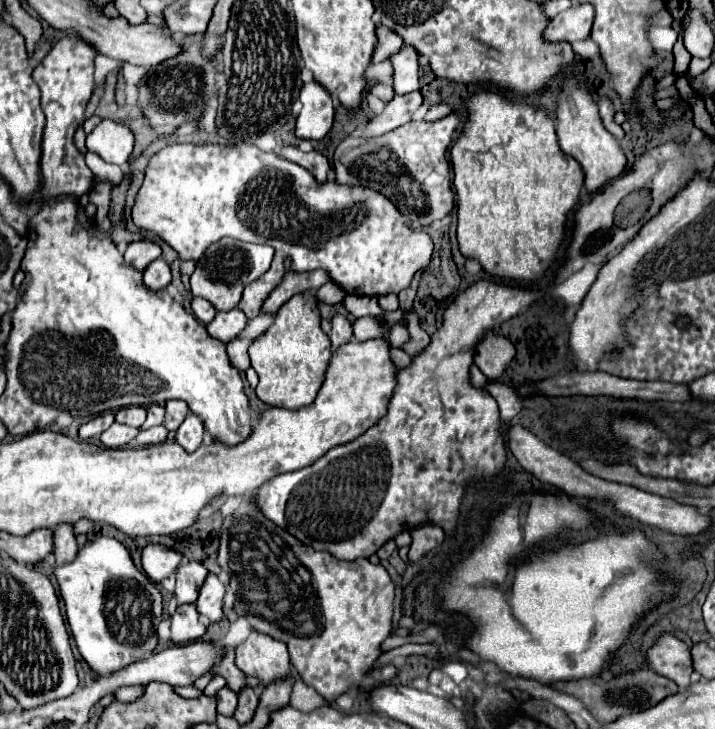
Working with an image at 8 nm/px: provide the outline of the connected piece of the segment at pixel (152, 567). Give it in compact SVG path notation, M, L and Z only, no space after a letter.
M148 544L142 550L142 568L150 580L160 582L176 572L182 562L182 554L162 544Z

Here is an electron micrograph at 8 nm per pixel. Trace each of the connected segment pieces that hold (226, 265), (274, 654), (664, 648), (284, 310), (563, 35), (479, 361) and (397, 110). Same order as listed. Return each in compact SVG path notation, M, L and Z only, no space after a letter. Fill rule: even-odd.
M224 238L200 258L200 264L196 264L194 274L190 276L190 288L194 296L206 298L218 312L228 312L236 308L240 302L240 294L244 284L256 280L260 274L264 274L270 268L274 250L270 246L260 246L260 244L248 244L240 242L234 238Z
M252 632L238 648L236 648L236 666L246 674L260 680L258 692L264 686L272 684L272 680L280 680L292 674L290 656L278 640L264 636L260 632Z
M666 632L660 638L656 638L654 646L650 646L646 652L646 660L652 670L656 670L660 676L674 680L680 686L680 690L690 686L690 648L672 632Z
M312 292L294 296L284 304L278 314L274 316L274 324L258 336L250 346L250 360L252 368L256 370L260 382L256 386L256 396L274 408L288 408L298 410L314 402L322 382L326 368L332 358L332 348L340 348L342 344L350 342L352 338L352 326L350 320L344 316L332 318L332 330L330 340L320 328L320 312L318 304ZM332 342L332 348L330 348Z
M572 4L566 12L554 16L544 28L546 42L578 42L590 36L592 28L592 6Z
M488 332L484 340L476 346L474 364L488 380L498 380L504 374L506 366L512 362L514 354L516 352L510 340L506 340L502 334Z
M416 90L408 96L396 94L394 100L390 100L386 104L384 112L370 120L370 124L364 130L364 136L380 136L380 134L386 134L398 126L404 126L406 122L412 120L412 116L422 106L422 102L424 102L424 98L422 98L420 90Z

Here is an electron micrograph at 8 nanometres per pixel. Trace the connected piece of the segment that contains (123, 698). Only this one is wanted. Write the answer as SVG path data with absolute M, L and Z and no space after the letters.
M125 686L119 688L115 693L114 697L117 701L124 703L132 703L138 698L141 698L145 693L145 687L143 686Z

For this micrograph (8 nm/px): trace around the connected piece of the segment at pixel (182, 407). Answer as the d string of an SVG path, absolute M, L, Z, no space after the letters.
M168 400L166 402L166 420L164 420L164 426L168 430L176 430L184 422L188 412L190 412L190 408L182 400Z

